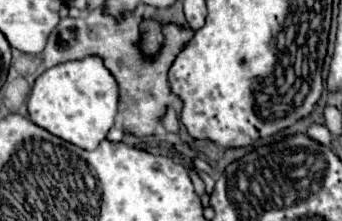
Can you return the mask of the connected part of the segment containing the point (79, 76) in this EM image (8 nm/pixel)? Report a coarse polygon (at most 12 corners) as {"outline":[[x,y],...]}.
{"outline":[[101,58],[35,80],[29,120],[95,150],[119,112]]}

